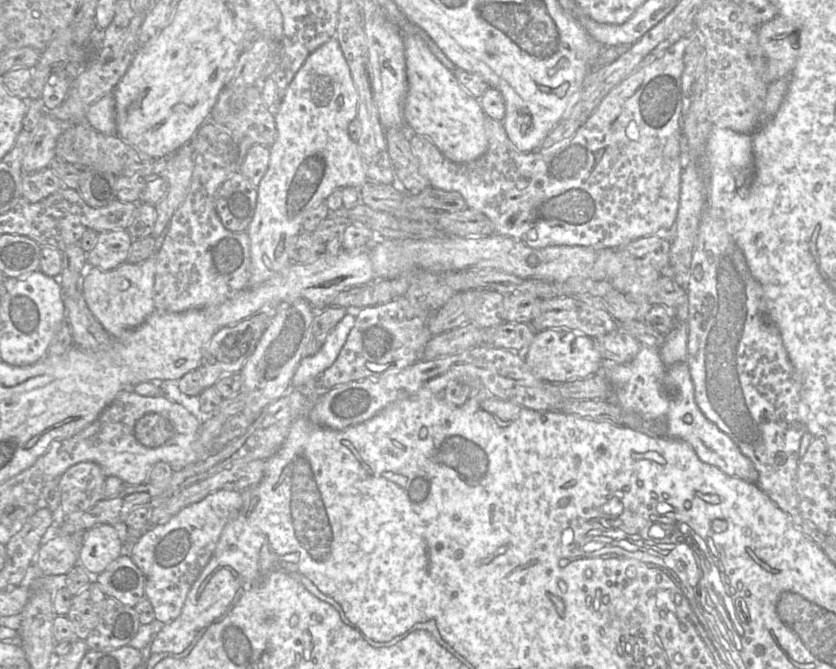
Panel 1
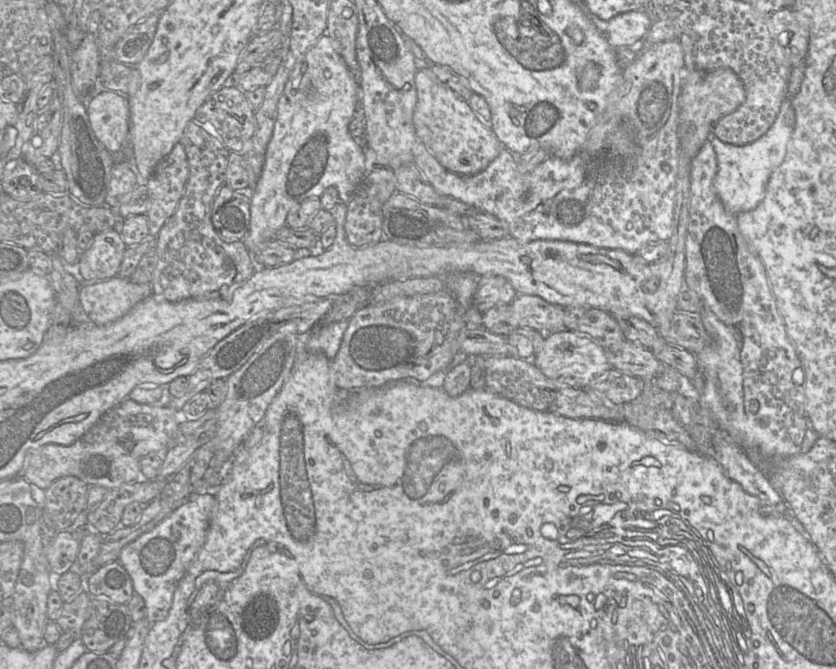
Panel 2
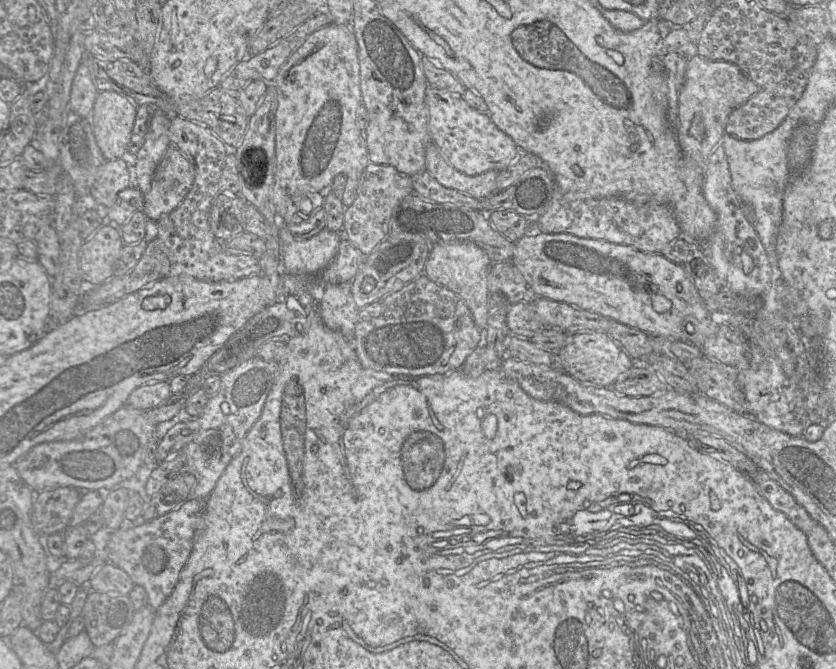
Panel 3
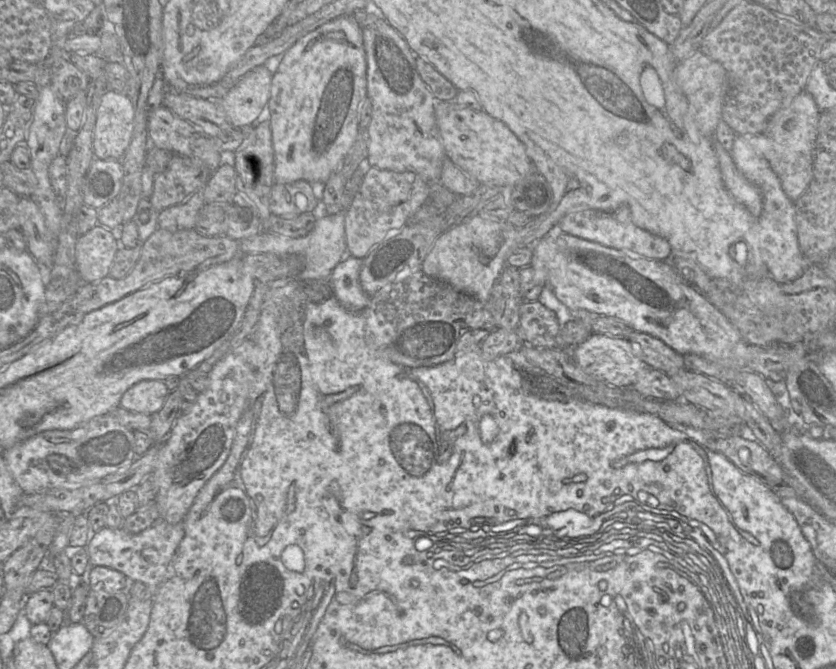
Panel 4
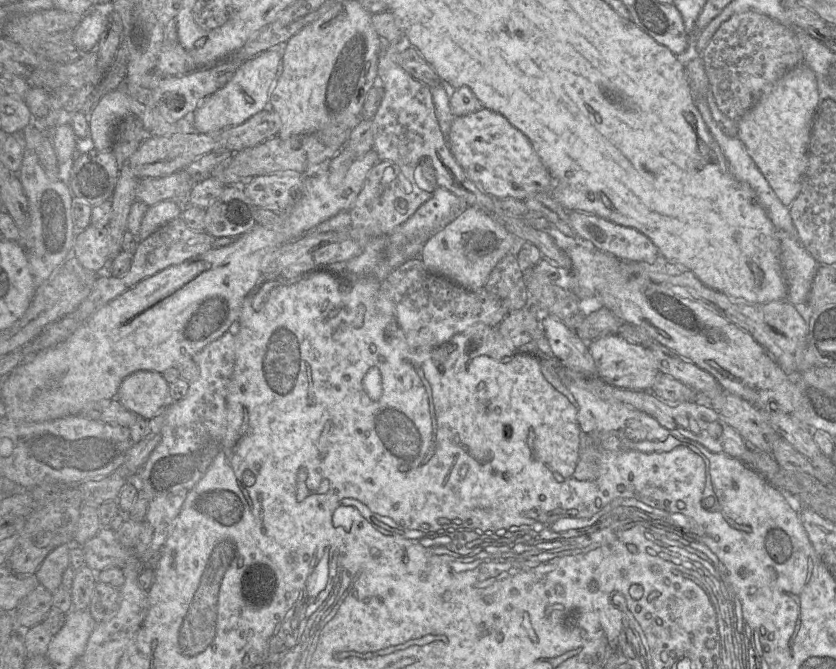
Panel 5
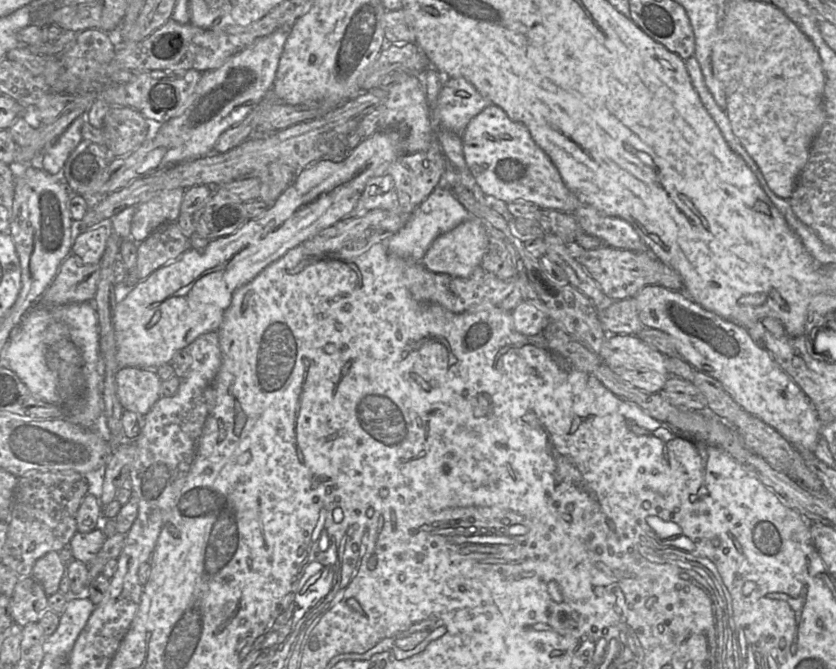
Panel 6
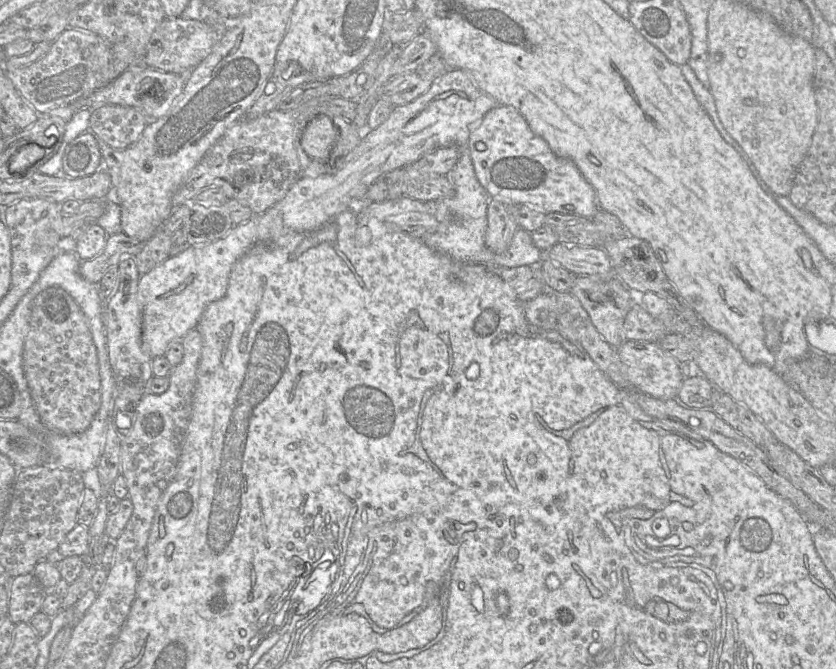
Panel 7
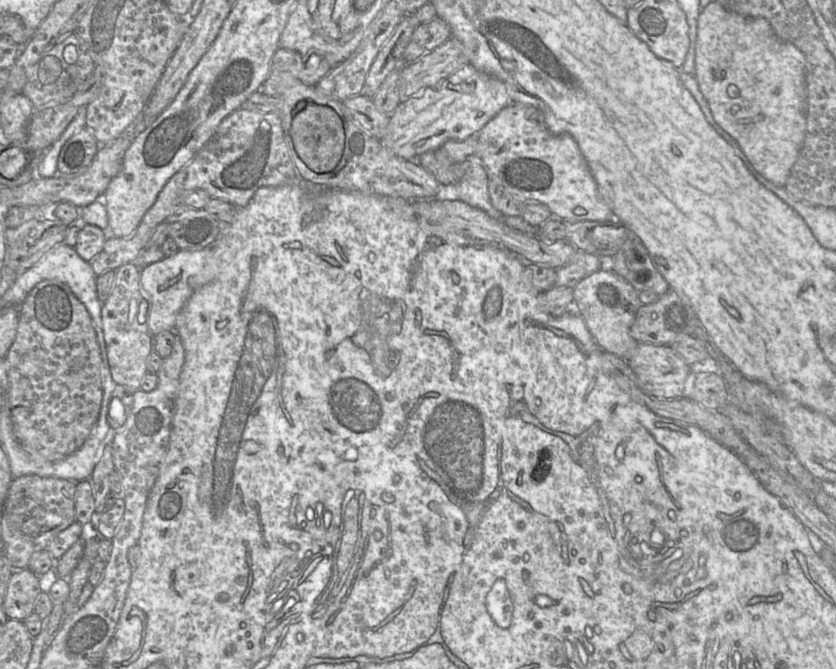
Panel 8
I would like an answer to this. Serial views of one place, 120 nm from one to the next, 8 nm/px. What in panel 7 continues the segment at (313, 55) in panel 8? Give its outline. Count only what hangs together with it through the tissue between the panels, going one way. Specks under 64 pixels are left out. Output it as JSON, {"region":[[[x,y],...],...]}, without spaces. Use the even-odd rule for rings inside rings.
{"region":[[[296,62],[275,63],[273,72],[264,85],[264,89],[246,112],[246,119],[256,119],[265,113],[277,109],[280,102],[295,88],[315,81],[315,77]]]}

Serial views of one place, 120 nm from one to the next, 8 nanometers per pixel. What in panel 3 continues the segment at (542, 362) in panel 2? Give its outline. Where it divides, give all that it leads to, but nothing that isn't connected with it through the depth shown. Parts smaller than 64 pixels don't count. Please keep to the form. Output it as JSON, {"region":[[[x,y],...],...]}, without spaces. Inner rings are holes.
{"region":[[[604,332],[570,334],[568,343],[557,354],[562,362],[563,372],[583,384],[599,387],[612,387],[614,382],[635,364],[635,361]]]}

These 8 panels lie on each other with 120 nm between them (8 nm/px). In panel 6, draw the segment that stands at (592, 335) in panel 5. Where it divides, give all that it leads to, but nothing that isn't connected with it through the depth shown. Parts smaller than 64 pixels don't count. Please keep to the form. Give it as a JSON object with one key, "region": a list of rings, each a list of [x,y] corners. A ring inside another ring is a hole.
{"region":[[[634,298],[614,301],[606,309],[598,311],[598,319],[608,335],[636,336],[645,328],[639,319]]]}

